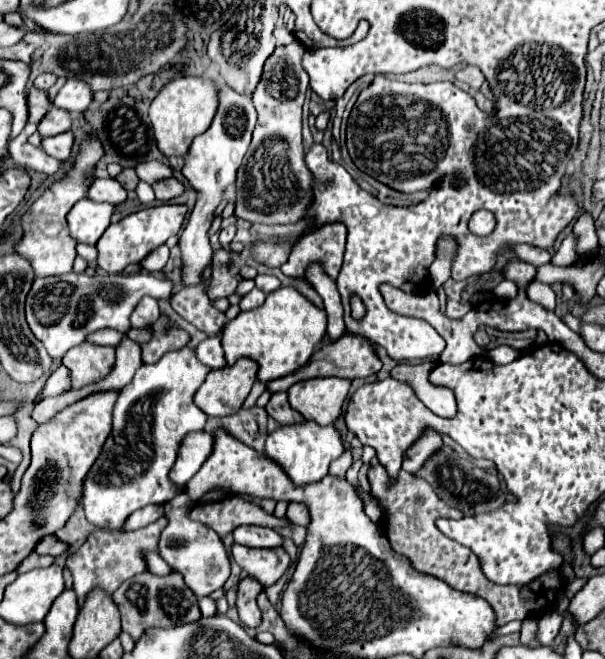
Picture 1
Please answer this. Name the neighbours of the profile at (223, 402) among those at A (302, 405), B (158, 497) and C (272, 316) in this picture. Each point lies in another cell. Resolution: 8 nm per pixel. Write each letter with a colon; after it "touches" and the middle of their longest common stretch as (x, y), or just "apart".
A: apart
B: touches (195, 394)
C: touches (251, 359)

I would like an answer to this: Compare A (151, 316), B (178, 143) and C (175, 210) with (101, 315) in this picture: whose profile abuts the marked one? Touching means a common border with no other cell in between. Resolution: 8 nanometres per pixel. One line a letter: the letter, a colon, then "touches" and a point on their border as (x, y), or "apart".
A: touches (137, 304)
B: apart
C: touches (109, 272)

